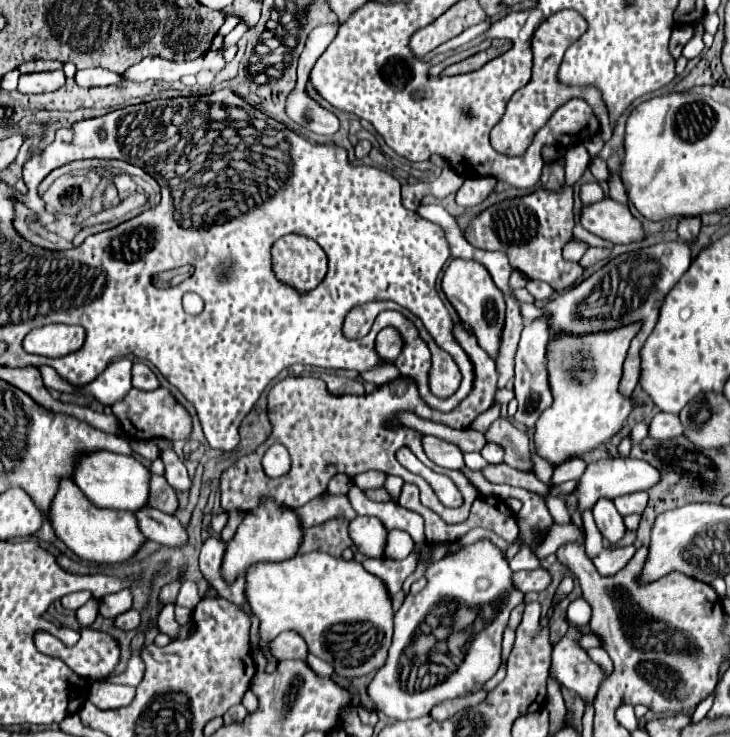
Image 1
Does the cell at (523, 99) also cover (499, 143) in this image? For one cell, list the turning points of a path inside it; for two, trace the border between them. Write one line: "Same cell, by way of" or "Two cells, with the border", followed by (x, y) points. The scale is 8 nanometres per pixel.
Same cell, by way of (513, 122)

